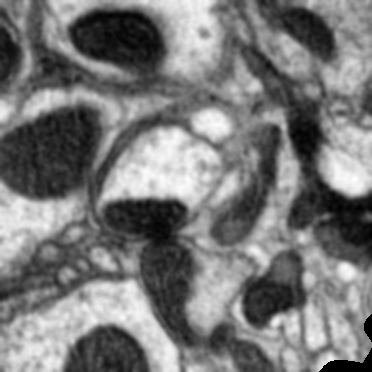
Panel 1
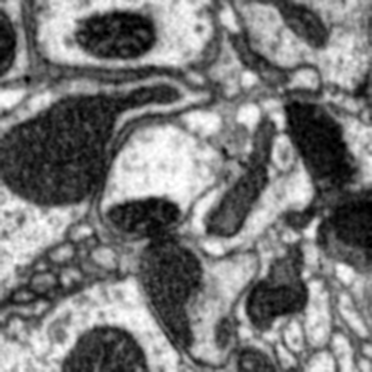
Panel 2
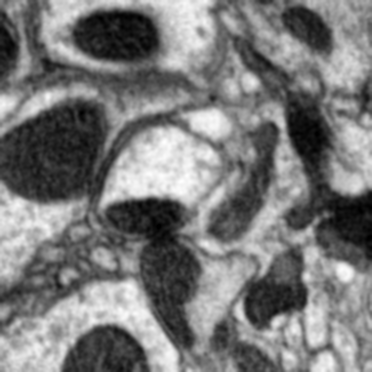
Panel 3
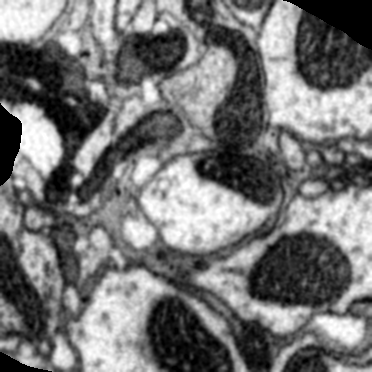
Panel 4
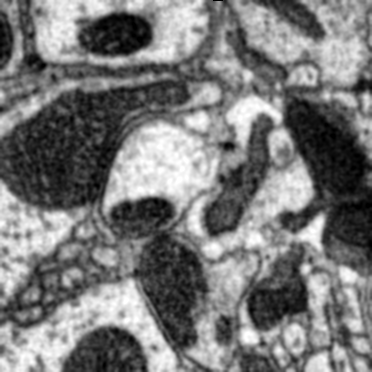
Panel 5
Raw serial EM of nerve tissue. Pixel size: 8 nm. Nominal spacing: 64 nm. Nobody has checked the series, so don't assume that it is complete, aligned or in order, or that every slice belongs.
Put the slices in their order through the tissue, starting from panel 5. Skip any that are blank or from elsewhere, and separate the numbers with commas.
5, 2, 3, 1, 4

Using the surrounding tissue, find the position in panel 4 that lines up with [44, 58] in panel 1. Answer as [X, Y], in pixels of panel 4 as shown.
[264, 361]

